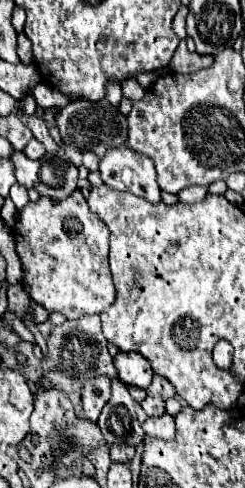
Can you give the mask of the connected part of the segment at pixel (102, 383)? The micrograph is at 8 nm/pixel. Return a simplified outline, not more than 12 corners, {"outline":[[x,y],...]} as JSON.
{"outline":[[89,379],[81,389],[85,417],[95,423],[111,397],[111,379]]}

